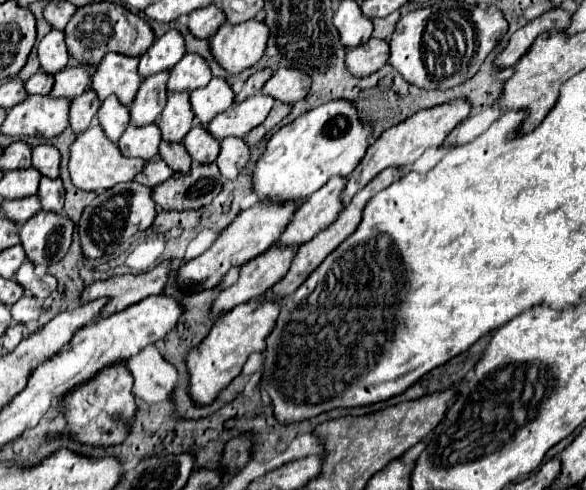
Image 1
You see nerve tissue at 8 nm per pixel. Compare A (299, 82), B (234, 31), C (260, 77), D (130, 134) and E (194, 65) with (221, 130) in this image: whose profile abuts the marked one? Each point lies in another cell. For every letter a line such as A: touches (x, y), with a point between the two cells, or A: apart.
A: touches (268, 95)
B: apart
C: touches (246, 98)
D: apart
E: apart

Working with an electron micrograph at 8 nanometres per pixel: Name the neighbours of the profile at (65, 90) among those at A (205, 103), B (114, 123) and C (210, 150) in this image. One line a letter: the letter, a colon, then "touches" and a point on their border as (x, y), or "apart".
A: apart
B: apart
C: apart

